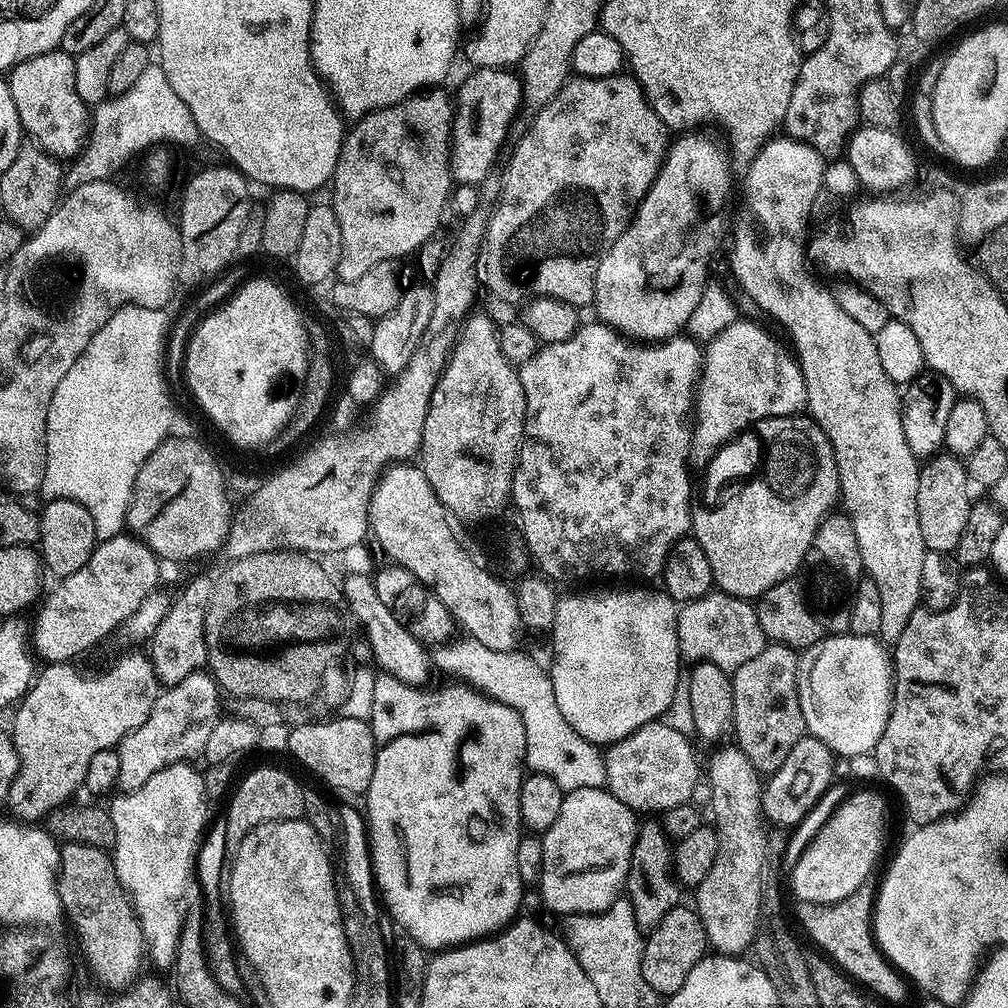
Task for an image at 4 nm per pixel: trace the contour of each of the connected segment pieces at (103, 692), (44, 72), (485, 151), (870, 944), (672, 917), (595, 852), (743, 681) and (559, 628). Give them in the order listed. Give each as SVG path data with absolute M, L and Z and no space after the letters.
M140 652L124 656L109 672L101 676L83 676L72 669L71 663L48 664L39 669L34 683L15 705L16 717L12 720L10 735L16 751L16 777L8 790L6 806L13 817L24 822L40 822L49 812L60 808L83 789L86 765L98 750L116 748L124 736L138 730L149 717L155 700L159 698L162 685L156 679L151 659Z
M57 50L26 58L26 62L14 65L6 76L21 129L32 135L31 143L60 162L80 155L89 138L90 108L78 98L78 90L74 90L75 65L73 57Z
M477 67L454 96L450 165L457 185L483 185L492 174L500 143L516 111L522 108L522 81L515 71Z
M869 878L862 882L862 886L858 886L858 890L854 890L854 894L833 904L797 903L796 916L800 919L801 926L808 931L809 938L825 952L821 953L841 973L847 974L857 985L867 989L873 997L881 1001L889 1000L892 1004L900 1004L907 998L910 984L892 967L888 957L881 952L879 944L876 943L872 915L877 895L877 881Z
M677 906L672 908L670 914L666 914L666 918L662 918L662 922L658 922L658 926L647 933L644 942L642 978L646 978L646 982L650 982L650 986L661 998L670 997L678 990L682 990L682 982L686 982L686 978L690 975L690 970L694 970L694 966L698 966L698 962L704 959L710 948L708 935L702 926L702 918L697 914L695 907L684 907Z
M579 788L565 792L562 810L554 818L554 826L542 833L544 849L542 850L542 874L538 885L543 907L557 912L560 918L570 914L590 914L605 912L616 900L621 899L622 889L628 879L632 865L632 851L636 841L638 827L637 813L630 806L623 804L616 795L602 788Z
M769 643L754 658L742 662L736 671L731 673L732 678L732 728L735 743L750 758L750 762L761 774L771 774L786 762L786 754L794 750L794 742L798 742L806 735L802 710L800 709L800 660L797 649L788 648L785 644Z
M596 588L593 592L572 592L569 596L561 595L556 601L554 610L554 622L550 629L552 635L552 652L556 657L550 663L550 675L554 686L554 698L558 698L558 707L562 710L562 715L566 717L566 722L582 734L591 744L597 746L607 746L616 744L622 738L634 734L642 726L659 721L663 717L665 710L671 704L674 696L676 684L682 673L682 657L678 646L678 634L676 633L676 614L678 605L667 592L656 588L612 588L607 592L604 588Z

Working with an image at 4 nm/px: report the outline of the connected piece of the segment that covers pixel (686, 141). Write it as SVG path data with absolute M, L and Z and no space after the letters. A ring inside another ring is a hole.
M684 134L673 144L671 141L664 165L650 190L635 205L628 228L610 245L596 271L594 309L600 315L597 317L609 328L632 338L663 342L679 337L683 333L680 331L688 328L688 319L694 314L694 306L698 306L698 298L702 298L702 290L710 283L708 263L712 260L716 243L724 236L723 222L712 219L724 208L728 194L728 168L719 150L710 141L696 135L700 134Z

